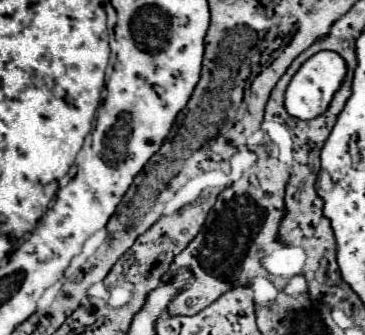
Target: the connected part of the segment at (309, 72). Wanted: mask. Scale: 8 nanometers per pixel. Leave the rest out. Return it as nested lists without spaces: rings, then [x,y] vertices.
[[[320,51],[320,53],[312,55],[298,69],[298,73],[292,77],[292,81],[290,81],[288,89],[286,89],[286,97],[284,97],[286,111],[296,119],[314,119],[314,117],[322,115],[328,109],[334,93],[342,87],[344,77],[346,77],[346,63],[338,53]]]

